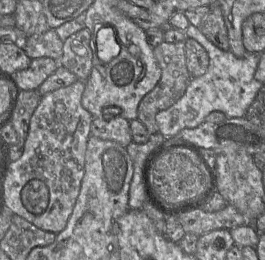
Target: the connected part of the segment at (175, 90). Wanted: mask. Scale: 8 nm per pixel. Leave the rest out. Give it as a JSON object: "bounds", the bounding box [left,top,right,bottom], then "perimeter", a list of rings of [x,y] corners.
{"bounds":[137,41,191,134],"perimeter":[[[163,41],[157,46],[153,47],[153,54],[161,68],[161,77],[155,87],[150,90],[140,101],[138,106],[137,120],[149,127],[150,134],[161,134],[155,120],[158,112],[170,108],[177,102],[185,93],[186,88],[191,80],[191,77],[185,58],[185,43],[169,43]]]}

